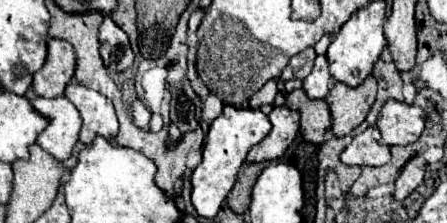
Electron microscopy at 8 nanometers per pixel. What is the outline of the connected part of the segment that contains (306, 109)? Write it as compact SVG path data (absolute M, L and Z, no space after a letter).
M296 89L286 95L286 107L300 113L300 133L304 141L320 145L324 141L324 131L332 121L326 101L312 101L304 95L304 89Z

